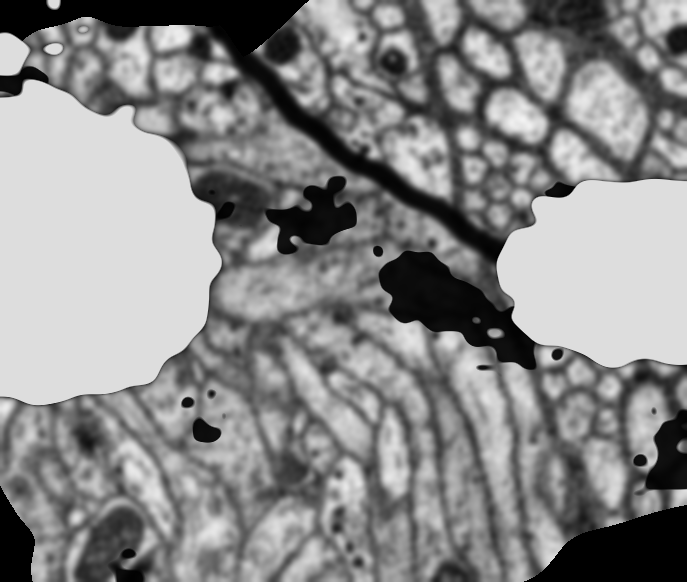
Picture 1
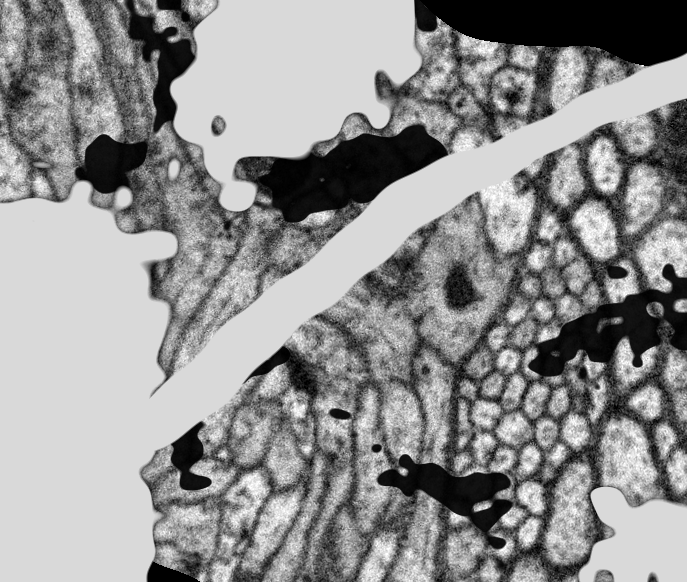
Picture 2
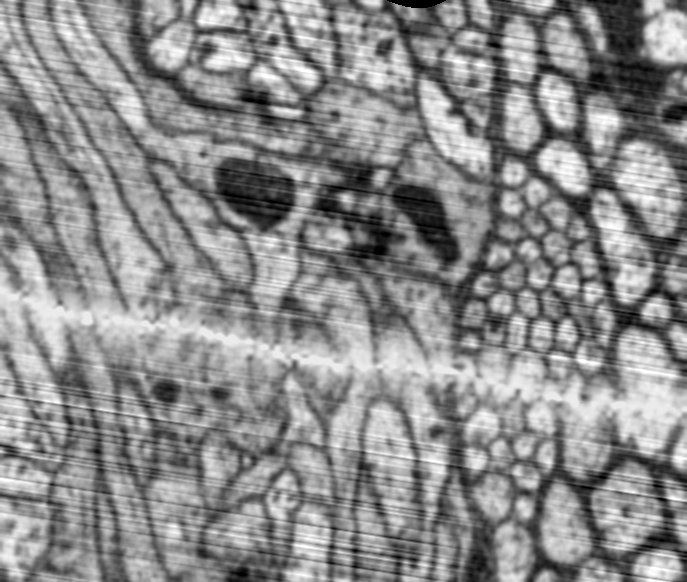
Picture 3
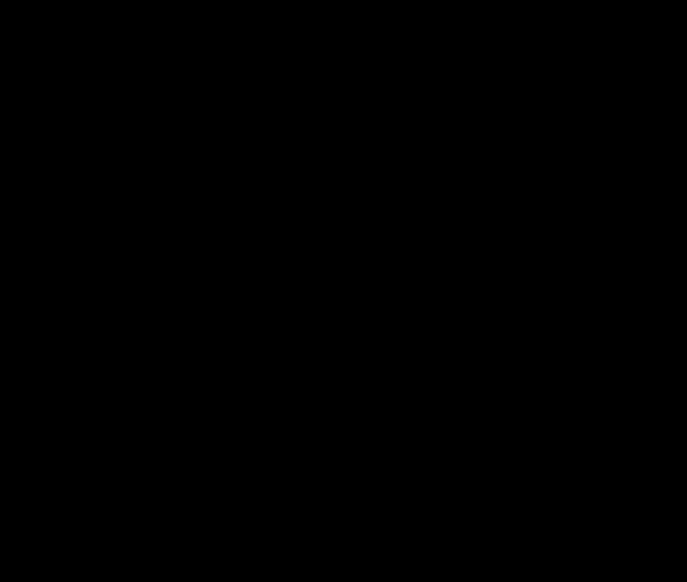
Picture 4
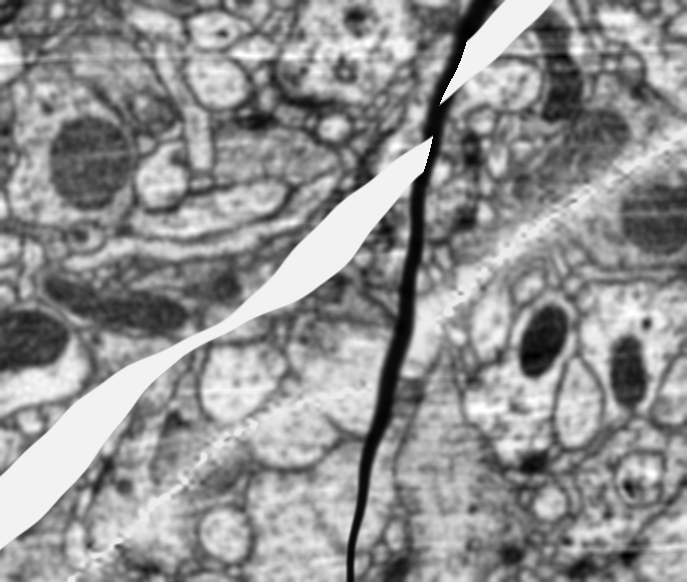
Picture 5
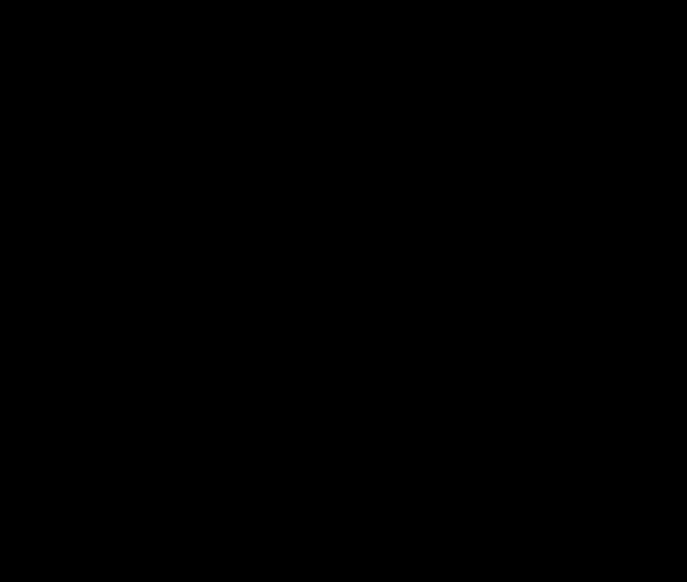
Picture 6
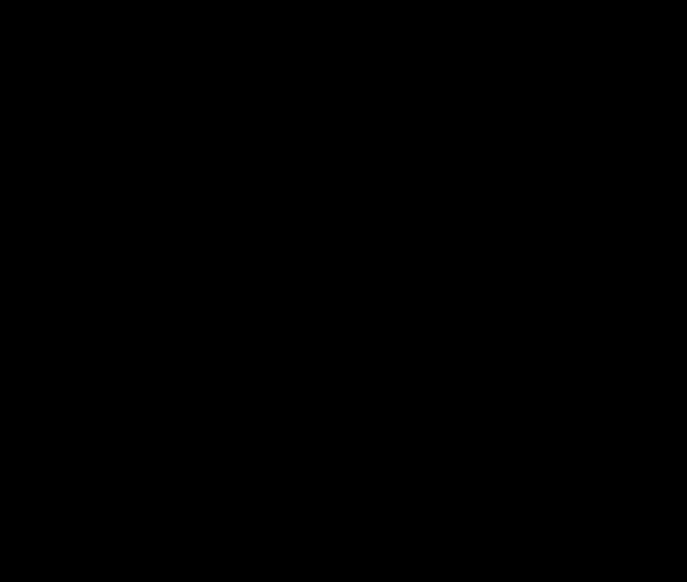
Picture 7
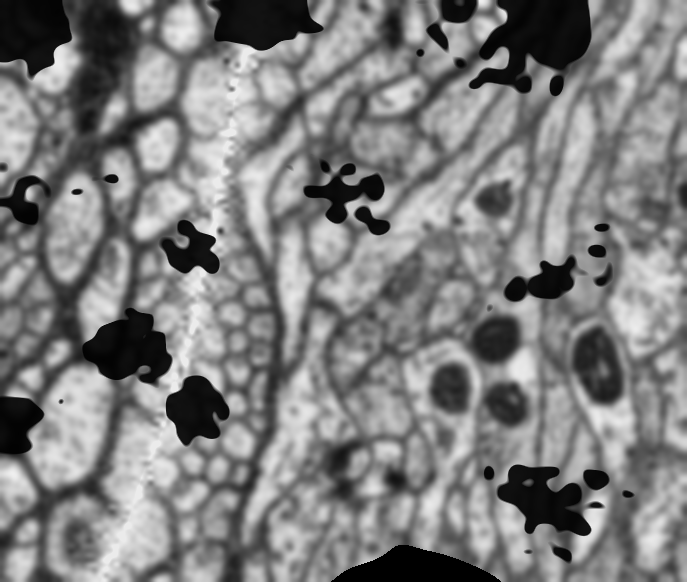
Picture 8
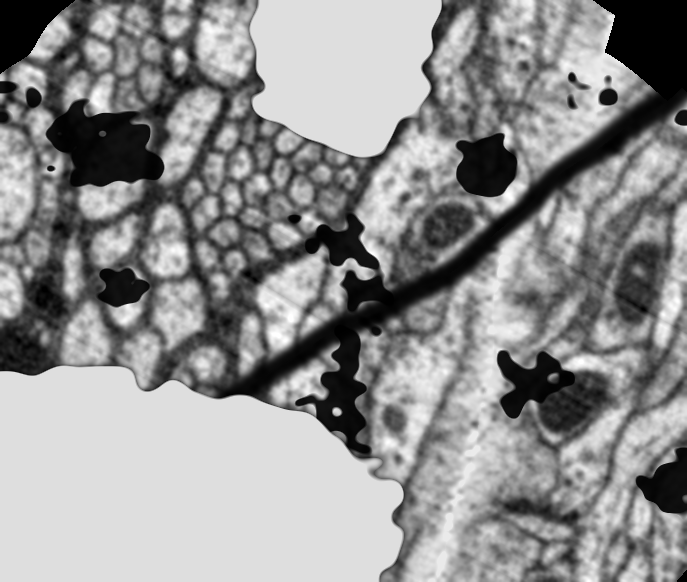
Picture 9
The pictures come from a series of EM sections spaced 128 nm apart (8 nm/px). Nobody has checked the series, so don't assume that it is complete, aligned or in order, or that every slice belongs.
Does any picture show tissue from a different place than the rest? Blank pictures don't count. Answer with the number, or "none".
5

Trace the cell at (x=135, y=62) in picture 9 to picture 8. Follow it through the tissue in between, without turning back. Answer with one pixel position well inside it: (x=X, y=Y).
(x=11, y=324)

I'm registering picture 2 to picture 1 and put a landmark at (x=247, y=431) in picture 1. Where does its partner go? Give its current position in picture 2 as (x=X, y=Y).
(x=170, y=348)

